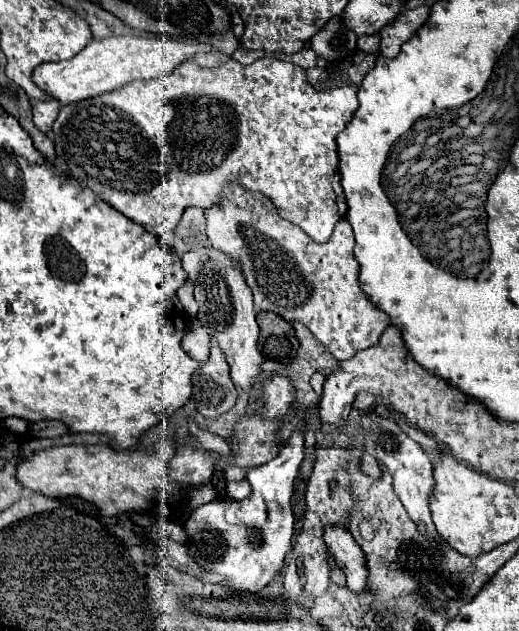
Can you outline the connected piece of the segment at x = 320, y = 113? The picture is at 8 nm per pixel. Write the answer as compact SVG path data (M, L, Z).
M233 57L221 65L219 69L201 69L191 61L181 63L177 69L171 73L159 75L149 81L133 81L121 89L103 93L99 97L91 97L73 105L65 105L59 113L59 117L53 123L53 143L55 143L55 153L57 161L55 165L61 169L67 169L71 177L77 181L85 183L95 195L99 195L105 203L121 211L125 217L135 221L137 225L147 227L149 231L155 231L157 235L165 235L169 231L175 231L177 223L183 217L183 211L187 207L201 207L201 209L211 209L213 205L221 205L223 201L223 187L231 183L239 183L241 187L249 191L263 193L271 199L271 203L277 207L279 215L297 227L301 227L315 243L327 243L335 225L345 217L347 205L345 205L345 195L339 185L339 157L337 157L337 135L345 129L347 121L351 121L353 111L357 109L357 85L341 85L341 87L331 87L327 91L317 91L309 81L307 81L307 71L299 65L281 61L277 57L263 57L257 59L251 65L241 65Z

